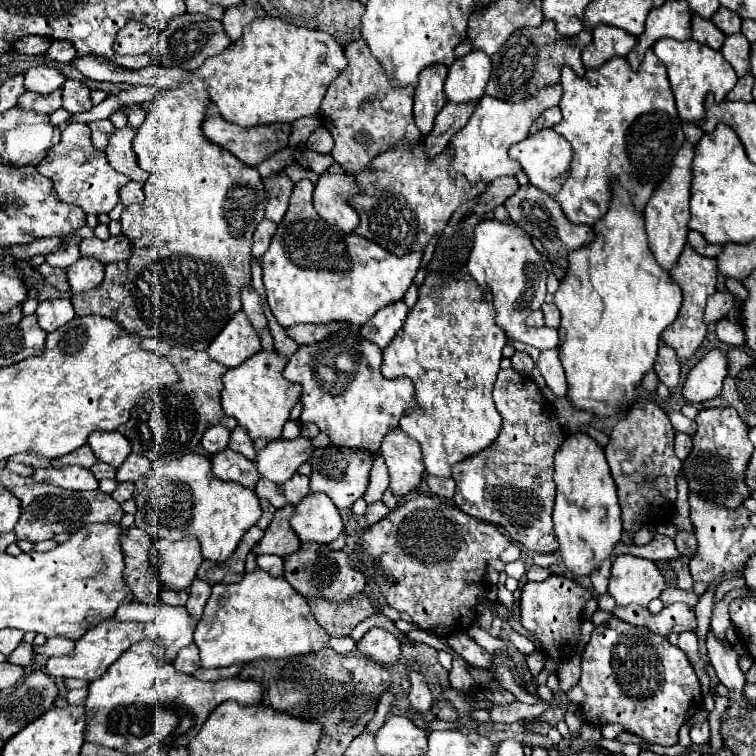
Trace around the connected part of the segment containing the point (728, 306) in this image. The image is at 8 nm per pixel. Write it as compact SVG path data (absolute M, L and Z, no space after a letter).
M714 292L708 298L706 310L704 310L704 322L706 322L706 326L726 318L726 314L732 310L732 306L734 306L734 296L730 292Z

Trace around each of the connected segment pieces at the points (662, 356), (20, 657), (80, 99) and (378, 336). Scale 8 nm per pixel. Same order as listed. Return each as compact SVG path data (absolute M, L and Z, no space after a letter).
M660 340L658 356L654 362L654 372L658 374L660 382L664 382L670 390L676 388L678 378L680 378L680 362L678 362L674 350L670 346L666 346L662 340Z
M20 644L10 656L8 662L16 664L16 666L26 666L32 660L32 646L30 644Z
M66 80L62 90L64 90L64 104L62 104L62 108L68 110L70 114L88 112L92 108L90 88L84 86L82 82L78 82L78 80Z
M394 302L394 306L384 306L382 310L378 310L378 314L374 314L374 318L370 318L370 322L362 326L362 334L372 342L376 342L380 348L386 348L394 338L394 334L402 328L406 314L408 308L404 302Z

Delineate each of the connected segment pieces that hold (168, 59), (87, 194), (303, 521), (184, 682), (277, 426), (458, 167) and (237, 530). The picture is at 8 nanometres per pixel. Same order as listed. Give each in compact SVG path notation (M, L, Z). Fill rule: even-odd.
M182 14L168 22L168 28L158 34L158 54L160 62L168 68L196 70L202 66L206 58L212 58L230 46L230 38L226 38L226 30L222 30L222 22L214 18L206 18L204 14Z
M72 122L62 130L62 138L56 146L50 148L46 158L36 166L36 170L54 182L54 192L68 204L80 206L86 214L102 214L110 212L118 202L118 190L130 180L118 174L108 162L106 154L98 152L90 144L90 128L88 124Z
M308 494L294 506L290 524L302 542L332 542L342 532L344 524L338 508L326 494Z
M142 640L124 652L104 676L88 684L86 708L96 710L94 720L88 720L86 740L98 746L116 748L124 754L146 752L152 744L160 742L160 712L166 708L178 716L178 724L166 736L172 746L186 746L190 736L202 728L206 718L216 706L226 700L236 700L242 704L258 704L262 700L262 686L254 680L226 678L218 682L200 682L194 676L178 672L164 658L164 646L160 642Z
M260 350L258 354L242 362L238 368L230 368L222 378L224 382L222 408L226 414L234 416L240 426L248 430L252 440L256 438L278 440L282 436L282 426L290 418L290 410L300 400L300 386L288 382L282 376L286 362L288 362L286 356L278 354L276 350L272 352Z
M546 86L546 90L538 92L534 98L526 98L522 102L502 102L498 98L482 96L470 116L468 124L452 138L454 154L450 156L448 170L452 174L468 176L470 184L476 184L480 178L484 182L492 182L500 176L516 176L520 164L508 156L508 148L528 136L530 124L548 108L558 106L562 98L562 86Z
M194 452L152 468L142 492L136 496L136 508L136 528L146 530L150 536L152 526L154 534L166 540L180 540L192 534L202 546L204 560L216 564L224 562L234 552L246 530L262 516L254 490L238 482L218 480L212 474L210 458ZM174 506L178 506L178 510L172 510Z

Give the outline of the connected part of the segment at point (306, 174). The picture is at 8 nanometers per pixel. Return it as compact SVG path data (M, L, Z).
M292 164L292 166L288 166L284 172L286 172L294 182L300 182L300 180L308 178L312 184L316 184L316 182L318 182L318 178L320 178L316 172L308 170L308 168L302 168L300 164Z

